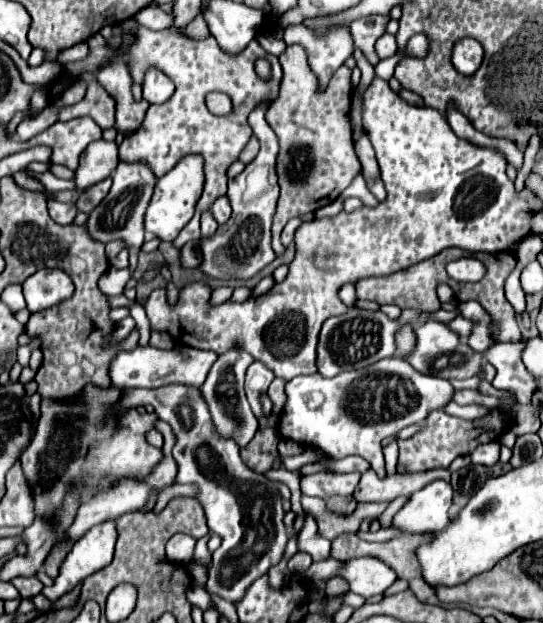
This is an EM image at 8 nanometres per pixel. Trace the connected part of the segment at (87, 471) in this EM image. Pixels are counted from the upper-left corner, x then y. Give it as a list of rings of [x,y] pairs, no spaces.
[[[88,386],[78,400],[62,400],[62,402],[42,400],[42,408],[40,408],[42,416],[38,420],[36,436],[20,456],[26,480],[28,480],[28,484],[32,484],[32,492],[34,492],[34,500],[36,500],[36,516],[54,518],[56,512],[60,510],[66,488],[72,484],[84,484],[82,500],[86,500],[86,498],[92,498],[94,494],[98,494],[100,490],[108,488],[112,482],[116,482],[120,478],[144,478],[160,462],[162,450],[150,446],[146,442],[146,432],[150,432],[158,420],[156,414],[140,416],[136,410],[132,410],[114,424],[104,426],[100,422],[104,412],[110,408],[110,404],[114,404],[118,400],[118,394],[120,394],[118,388],[100,390],[100,388]]]

